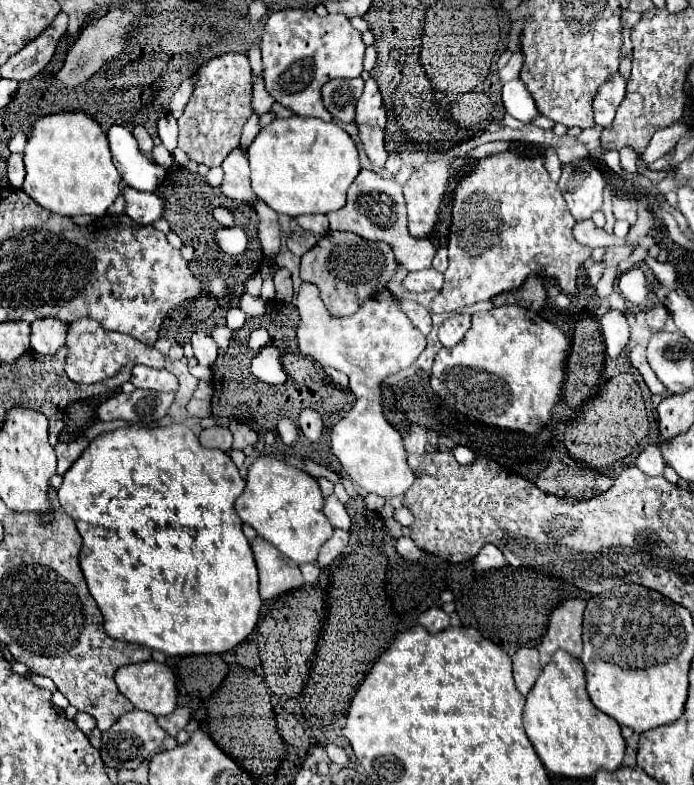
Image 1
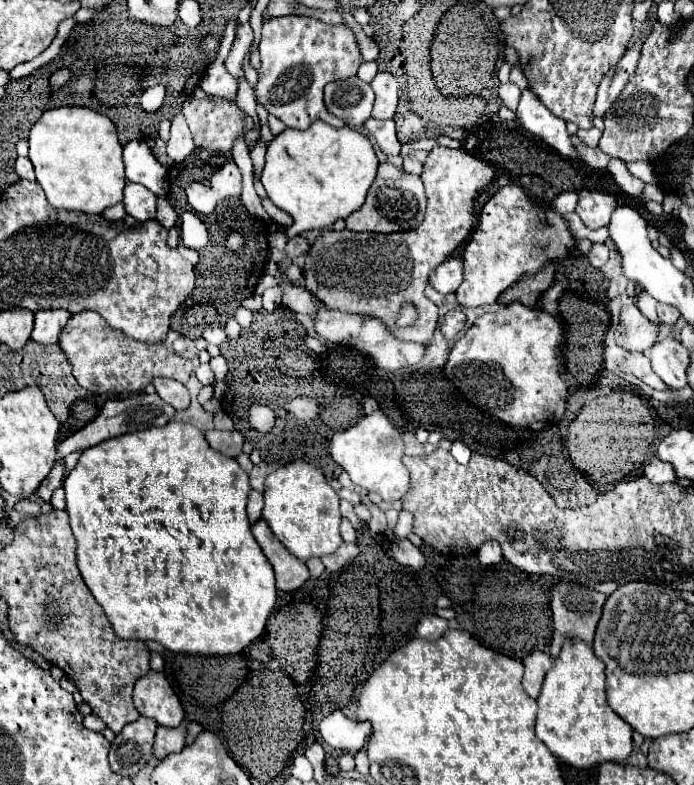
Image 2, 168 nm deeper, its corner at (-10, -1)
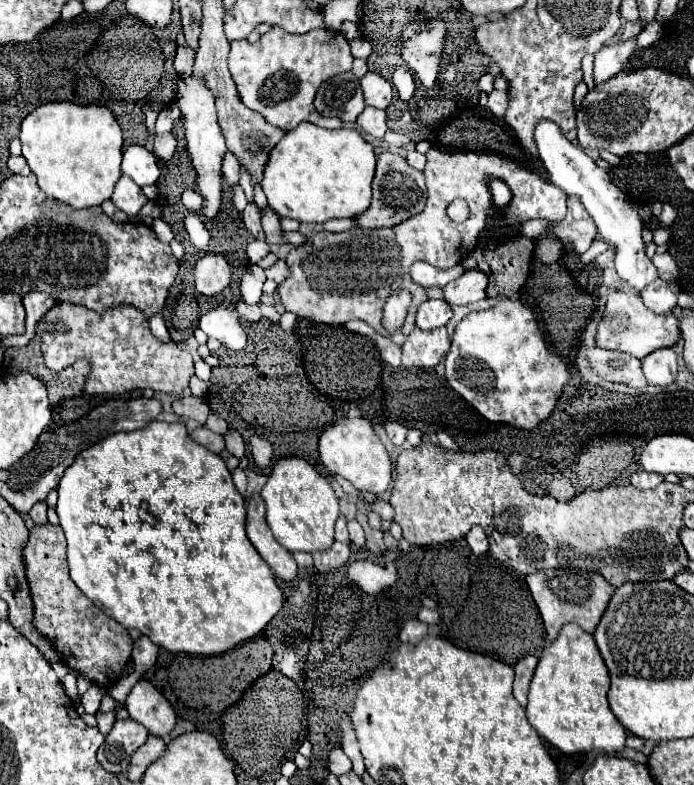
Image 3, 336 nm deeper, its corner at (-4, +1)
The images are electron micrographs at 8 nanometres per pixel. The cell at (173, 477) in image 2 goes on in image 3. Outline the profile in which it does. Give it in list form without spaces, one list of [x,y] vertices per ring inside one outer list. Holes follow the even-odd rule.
[[[155,420],[143,430],[117,432],[83,450],[59,482],[57,514],[67,538],[67,562],[71,570],[71,580],[77,584],[77,588],[105,614],[111,614],[111,618],[115,618],[125,628],[137,628],[157,646],[163,646],[171,652],[221,654],[225,650],[231,650],[235,644],[259,634],[267,626],[267,622],[281,610],[283,596],[275,582],[275,576],[265,560],[255,552],[255,546],[245,534],[245,500],[235,490],[231,472],[227,470],[221,456],[211,454],[207,448],[189,438],[183,422]]]

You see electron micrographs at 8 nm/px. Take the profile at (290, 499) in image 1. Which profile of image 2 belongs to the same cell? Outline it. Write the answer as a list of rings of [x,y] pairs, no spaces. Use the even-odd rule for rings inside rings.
[[[303,460],[289,462],[267,476],[263,518],[267,520],[273,534],[281,540],[281,544],[303,562],[315,556],[321,558],[333,554],[341,544],[339,496],[327,484],[321,470]]]

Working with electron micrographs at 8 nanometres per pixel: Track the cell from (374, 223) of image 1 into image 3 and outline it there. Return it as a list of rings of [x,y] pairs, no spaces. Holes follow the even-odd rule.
[[[383,152],[381,156],[377,156],[377,172],[373,178],[371,206],[367,208],[367,212],[361,212],[353,220],[361,228],[397,226],[407,218],[419,214],[425,208],[425,200],[427,200],[427,188],[425,188],[423,172],[411,168],[405,158],[391,152]]]

